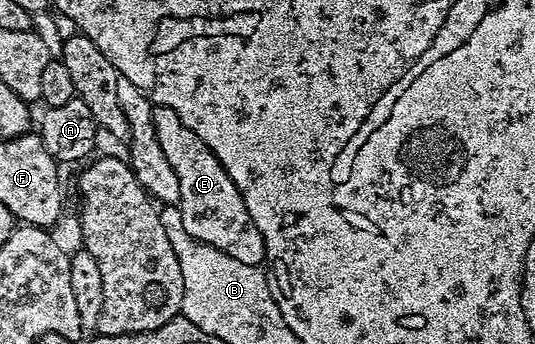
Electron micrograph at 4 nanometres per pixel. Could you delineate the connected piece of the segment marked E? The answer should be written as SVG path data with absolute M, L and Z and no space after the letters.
M154 106L153 124L155 137L159 137L159 147L163 155L175 169L175 177L179 177L179 204L183 217L183 229L191 233L199 241L219 249L219 253L227 253L227 257L235 257L235 261L243 261L243 265L261 267L266 262L263 233L255 229L255 221L251 221L251 213L247 213L247 205L243 205L243 197L231 181L227 169L221 162L179 121L179 113L170 107Z

